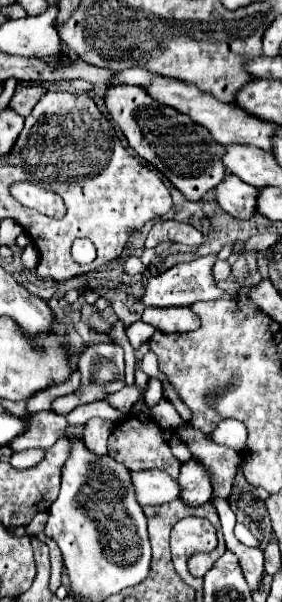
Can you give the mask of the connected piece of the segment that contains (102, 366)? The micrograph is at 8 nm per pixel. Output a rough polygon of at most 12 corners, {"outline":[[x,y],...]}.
{"outline":[[91,345],[81,353],[81,389],[51,407],[67,415],[125,387],[123,349]]}

